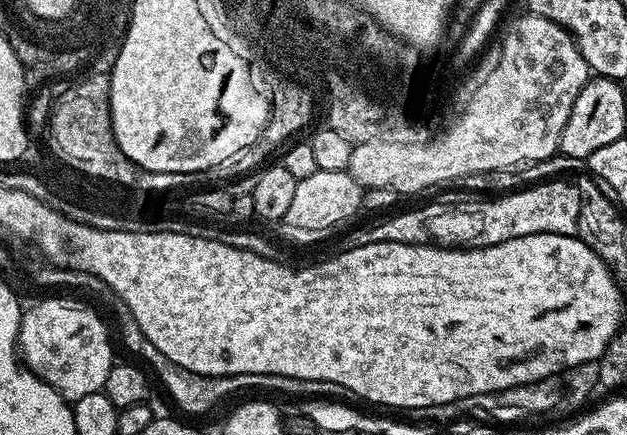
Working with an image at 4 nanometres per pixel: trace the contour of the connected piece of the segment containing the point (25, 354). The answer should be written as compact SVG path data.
M42 300L31 308L27 307L22 313L18 347L25 367L46 380L67 402L84 398L84 394L103 391L110 369L116 363L105 322L88 305L77 304L74 300Z

